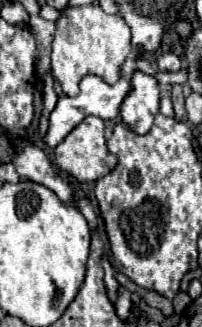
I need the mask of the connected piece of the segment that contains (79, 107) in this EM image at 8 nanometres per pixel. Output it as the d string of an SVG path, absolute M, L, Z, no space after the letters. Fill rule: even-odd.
M86 75L86 77L80 81L80 93L78 93L76 97L66 97L66 95L64 95L64 97L58 99L54 111L52 111L50 117L48 117L48 131L46 131L46 135L42 137L42 141L44 141L48 147L54 149L54 147L56 147L84 117L88 117L88 115L100 117L100 119L104 119L104 121L116 119L118 113L120 113L120 105L122 105L122 101L124 101L124 97L128 95L128 91L130 91L130 81L128 81L128 77L122 77L116 85L108 85L108 83L104 83L100 77L96 77L96 75Z

